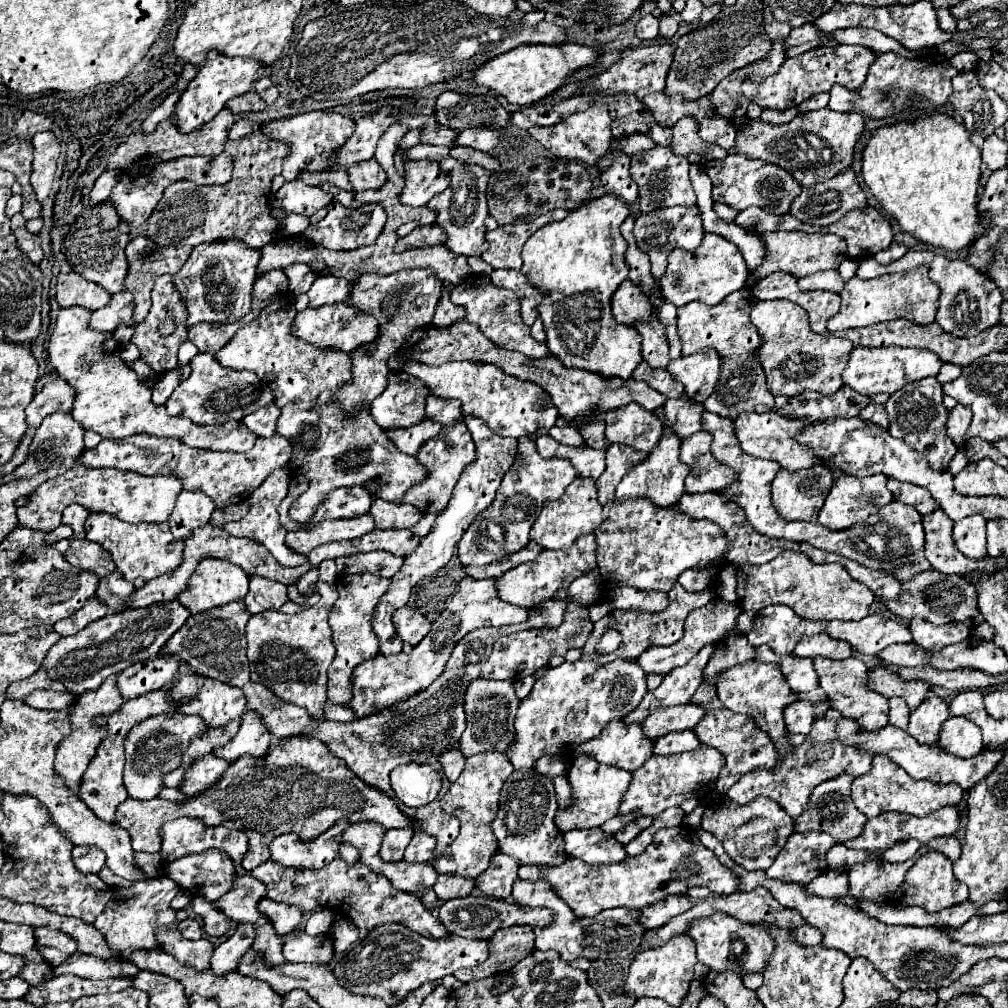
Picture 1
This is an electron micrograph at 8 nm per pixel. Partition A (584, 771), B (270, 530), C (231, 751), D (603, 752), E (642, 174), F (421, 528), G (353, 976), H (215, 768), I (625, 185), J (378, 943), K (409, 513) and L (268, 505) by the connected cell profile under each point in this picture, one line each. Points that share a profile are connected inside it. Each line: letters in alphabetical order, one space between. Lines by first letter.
A
B L
C
D
E
F
G J
H
I
K

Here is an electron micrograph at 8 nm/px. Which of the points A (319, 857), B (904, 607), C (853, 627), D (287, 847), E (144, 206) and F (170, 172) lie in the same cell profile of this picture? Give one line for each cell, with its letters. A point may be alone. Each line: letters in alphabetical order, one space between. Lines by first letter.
A D
B
C
E F

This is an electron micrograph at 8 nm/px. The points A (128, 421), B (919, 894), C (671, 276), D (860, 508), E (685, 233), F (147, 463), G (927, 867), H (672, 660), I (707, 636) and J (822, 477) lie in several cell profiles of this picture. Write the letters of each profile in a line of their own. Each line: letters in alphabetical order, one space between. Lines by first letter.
A
B G
C
D
E
F
H I
J

